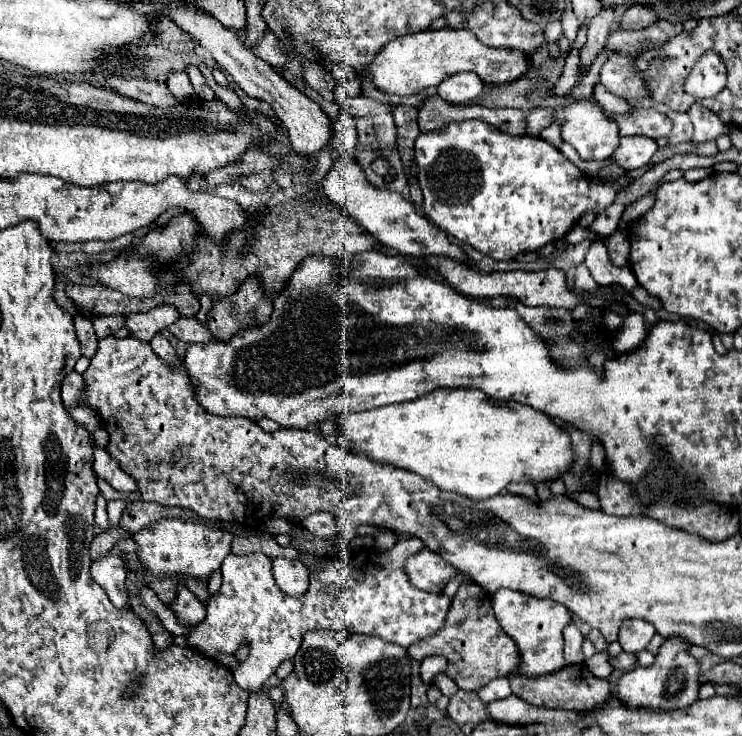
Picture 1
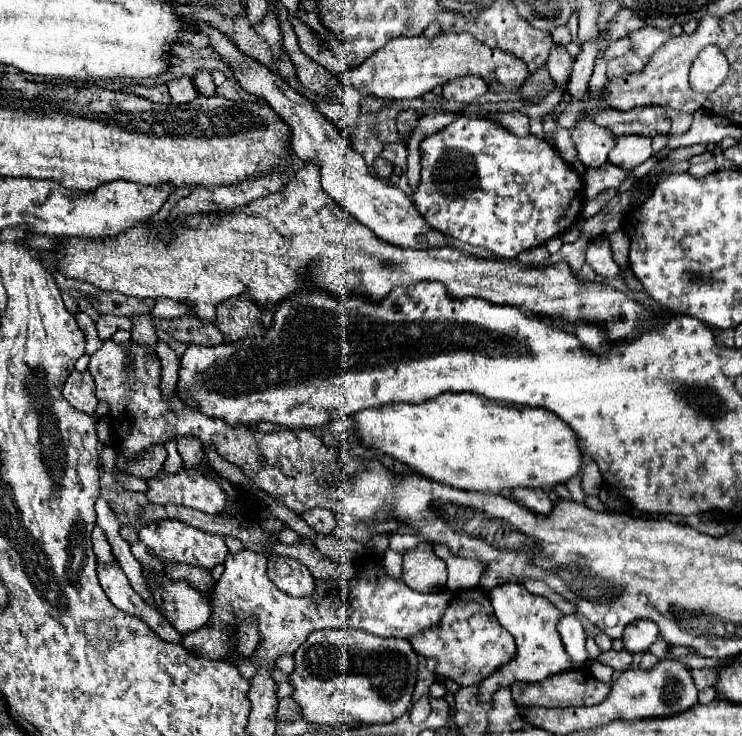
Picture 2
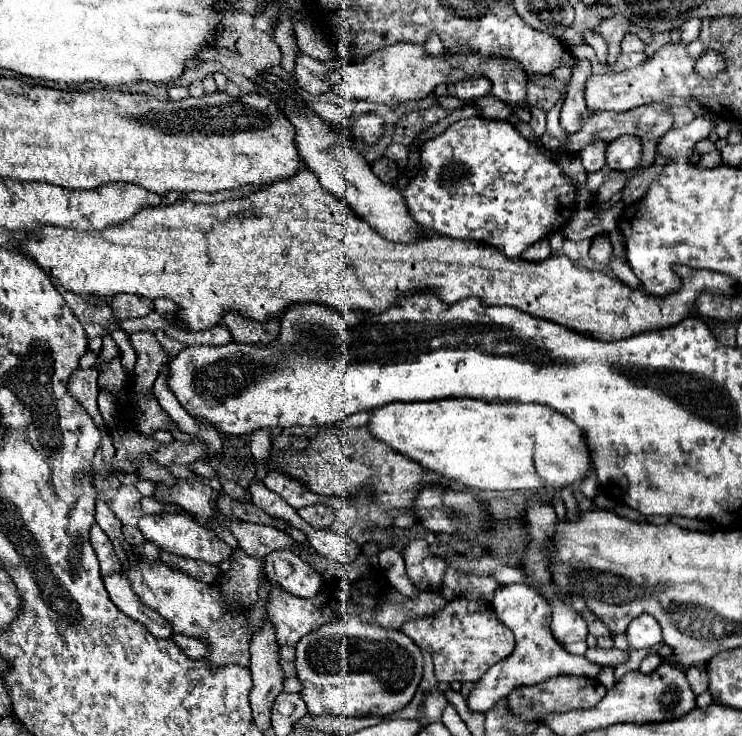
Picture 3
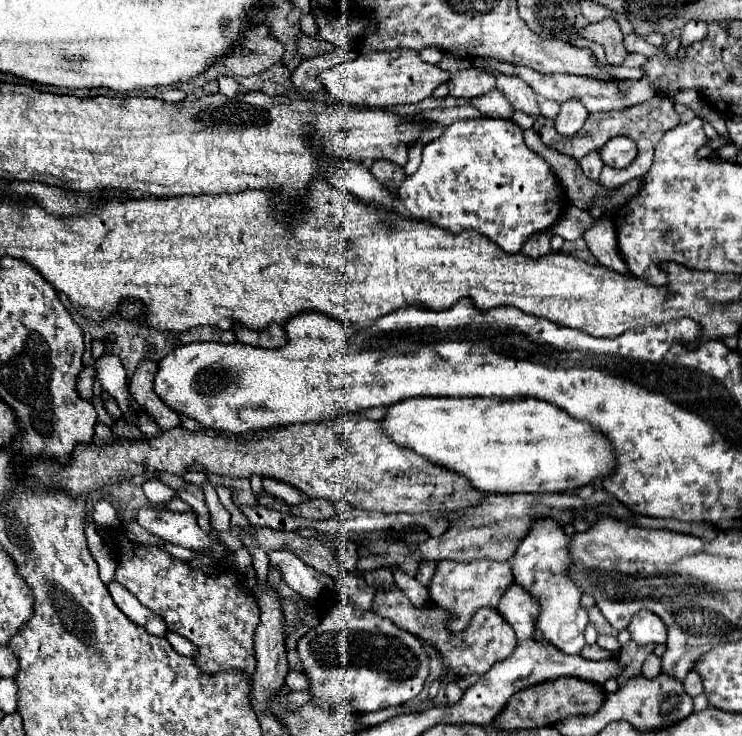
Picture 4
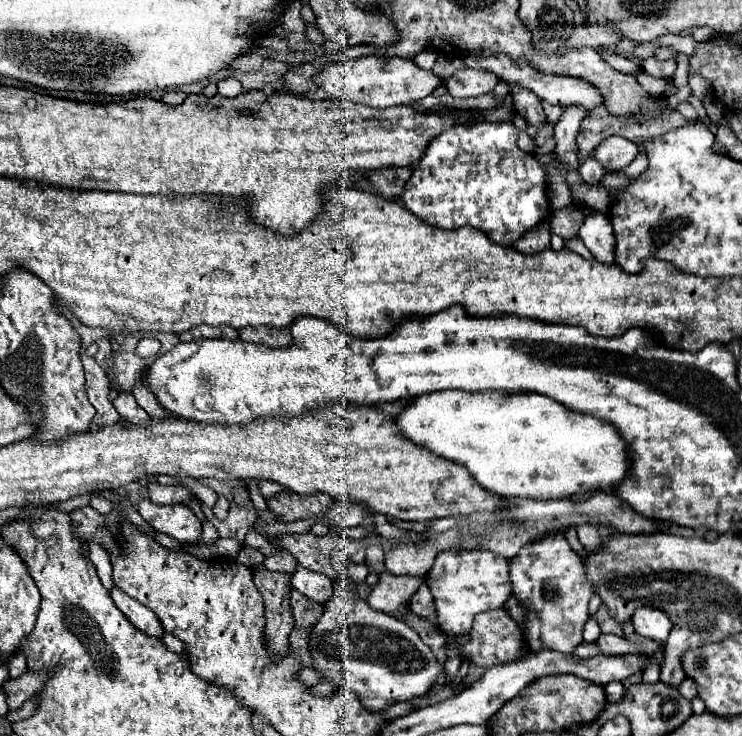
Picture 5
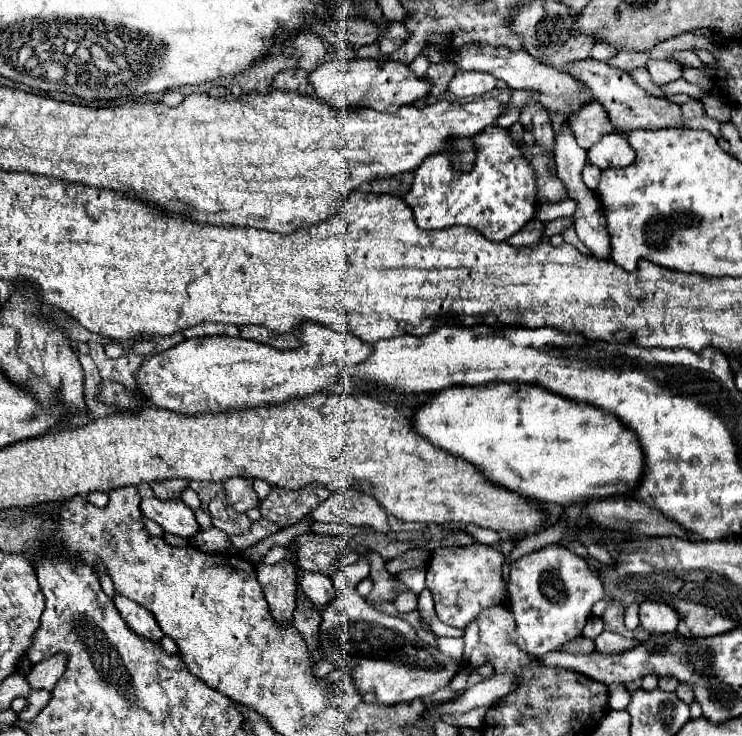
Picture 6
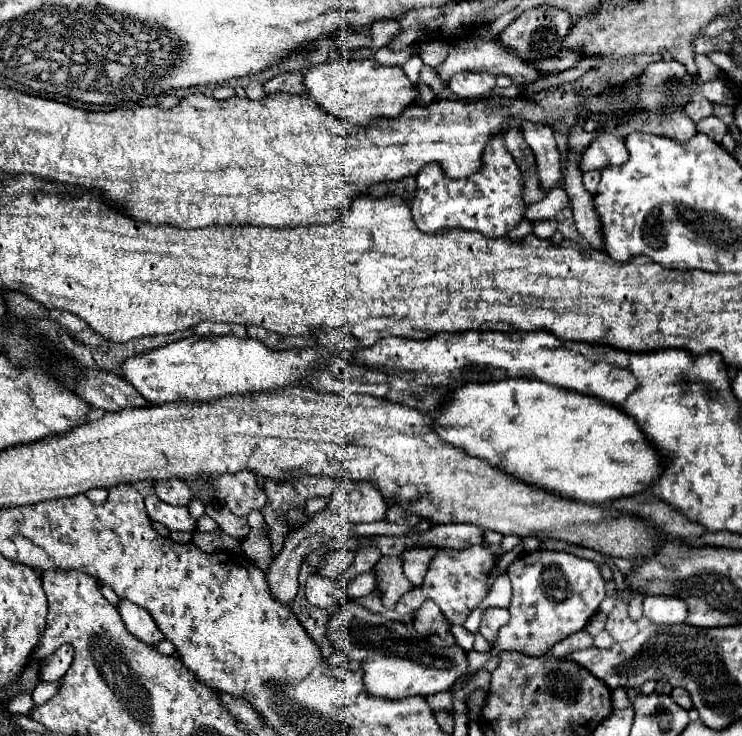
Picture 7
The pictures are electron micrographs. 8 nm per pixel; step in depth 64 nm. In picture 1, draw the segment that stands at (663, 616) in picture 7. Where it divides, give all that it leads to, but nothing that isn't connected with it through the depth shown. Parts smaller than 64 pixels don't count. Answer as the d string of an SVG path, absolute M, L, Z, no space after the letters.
M630 618L630 620L622 622L620 632L618 632L618 642L624 648L624 652L636 654L636 652L640 652L640 650L644 650L648 646L654 632L656 630L646 620Z

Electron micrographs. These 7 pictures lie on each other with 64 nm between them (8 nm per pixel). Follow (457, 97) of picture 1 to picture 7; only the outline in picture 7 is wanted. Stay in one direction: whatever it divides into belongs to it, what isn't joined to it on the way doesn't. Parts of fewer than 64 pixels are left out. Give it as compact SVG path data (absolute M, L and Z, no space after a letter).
M460 72L460 74L454 74L448 84L448 88L458 98L486 98L486 96L490 96L494 86L496 86L496 76L492 76L488 72L484 72L484 74Z

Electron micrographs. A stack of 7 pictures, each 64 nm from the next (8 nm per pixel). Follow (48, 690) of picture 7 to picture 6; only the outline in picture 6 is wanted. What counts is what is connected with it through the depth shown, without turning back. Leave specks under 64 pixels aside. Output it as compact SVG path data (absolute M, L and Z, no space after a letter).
M34 690L30 696L28 696L28 706L18 714L20 718L24 720L32 720L42 708L44 704L50 700L50 692L48 690Z

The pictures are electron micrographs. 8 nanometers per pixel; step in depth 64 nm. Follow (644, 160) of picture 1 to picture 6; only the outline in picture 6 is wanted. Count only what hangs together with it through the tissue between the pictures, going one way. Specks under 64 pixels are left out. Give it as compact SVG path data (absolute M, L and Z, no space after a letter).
M620 134L604 136L604 140L596 142L588 150L588 162L596 164L602 170L630 166L634 158L636 158L636 152L630 148L628 140Z

